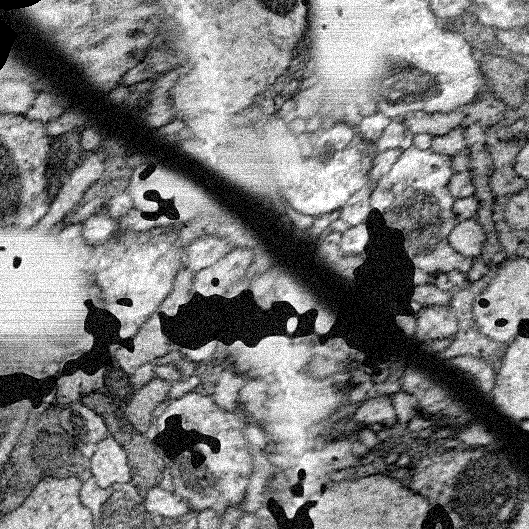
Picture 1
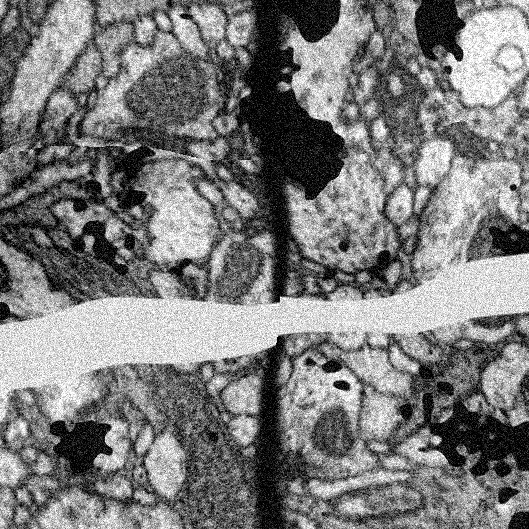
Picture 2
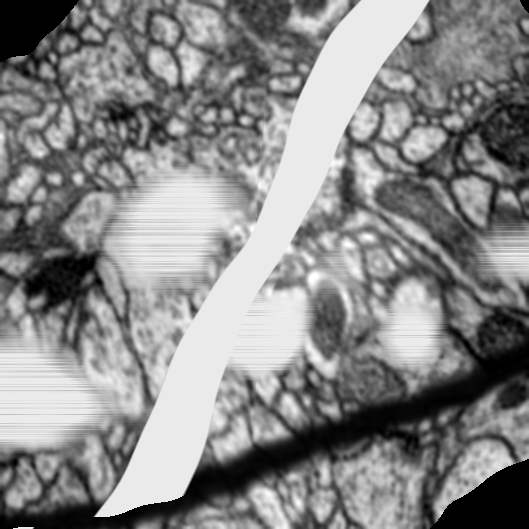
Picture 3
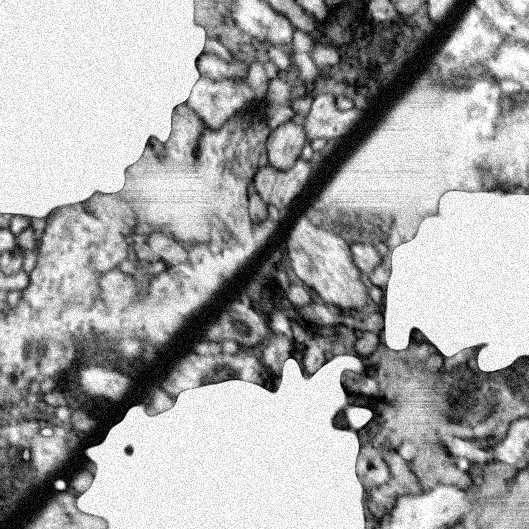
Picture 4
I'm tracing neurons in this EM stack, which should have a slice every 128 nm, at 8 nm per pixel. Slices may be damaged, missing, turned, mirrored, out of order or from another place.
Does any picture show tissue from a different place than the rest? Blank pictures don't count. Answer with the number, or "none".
3

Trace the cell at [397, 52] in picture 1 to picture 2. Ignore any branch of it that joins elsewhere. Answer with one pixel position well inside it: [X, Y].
[63, 31]

